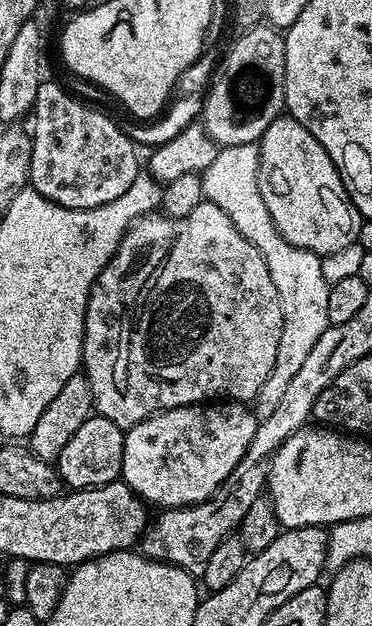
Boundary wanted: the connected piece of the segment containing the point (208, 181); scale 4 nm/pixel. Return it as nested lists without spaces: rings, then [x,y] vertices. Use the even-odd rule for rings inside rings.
[[[257,143],[248,145],[232,145],[224,147],[216,153],[216,161],[201,172],[202,193],[205,202],[216,205],[228,213],[232,225],[240,229],[240,233],[264,257],[268,265],[268,273],[272,277],[272,285],[276,285],[276,293],[280,297],[280,313],[282,328],[280,329],[280,346],[276,349],[276,365],[272,365],[272,373],[268,373],[268,381],[260,385],[260,393],[252,401],[252,410],[259,420],[267,419],[273,413],[292,377],[304,365],[308,353],[312,353],[316,341],[331,326],[328,321],[328,293],[330,283],[324,281],[322,256],[308,249],[300,249],[288,241],[276,229],[272,221],[272,213],[268,213],[268,205],[264,205],[264,197],[260,197],[260,153]]]

